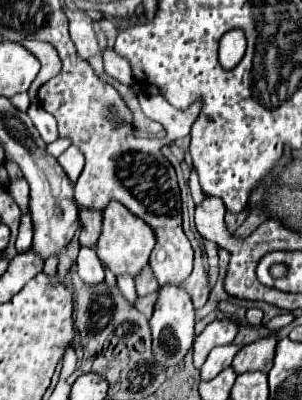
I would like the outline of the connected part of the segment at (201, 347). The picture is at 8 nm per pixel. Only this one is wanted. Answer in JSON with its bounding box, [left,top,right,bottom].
[193,319,237,369]

